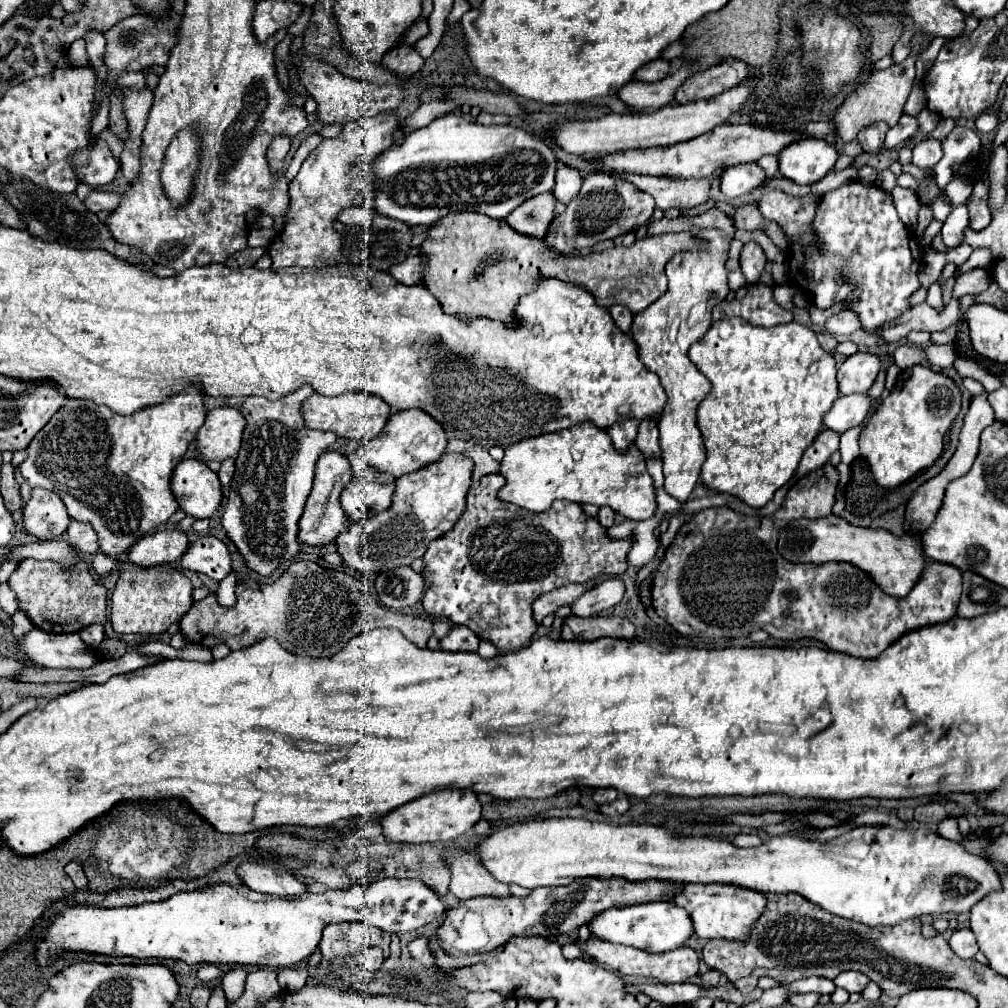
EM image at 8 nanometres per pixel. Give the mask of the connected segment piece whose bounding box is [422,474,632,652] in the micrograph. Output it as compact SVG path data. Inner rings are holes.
M500 474L484 476L478 484L474 484L466 494L466 512L460 516L456 526L428 546L428 552L424 554L426 570L422 574L428 590L424 592L422 604L428 614L446 616L452 624L466 626L482 640L490 638L498 650L508 652L530 644L532 634L538 628L532 618L532 602L538 596L568 582L588 582L600 574L624 574L628 568L628 550L632 548L632 540L610 540L606 536L606 528L602 528L596 518L586 516L580 504L556 500L550 510L534 514L524 508L516 508L514 504L502 502L496 496L502 484L504 478ZM492 618L498 624L496 628L490 626Z

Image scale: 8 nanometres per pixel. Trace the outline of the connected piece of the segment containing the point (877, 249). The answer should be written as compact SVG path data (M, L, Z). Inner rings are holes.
M850 182L836 190L830 190L820 198L812 228L816 242L808 246L804 254L790 254L788 268L790 278L812 296L812 304L816 308L828 310L832 304L846 302L850 304L850 310L858 314L862 330L868 334L878 334L886 324L910 308L908 298L920 288L920 252L914 234L900 222L890 192L884 192L880 188L864 188L860 182Z

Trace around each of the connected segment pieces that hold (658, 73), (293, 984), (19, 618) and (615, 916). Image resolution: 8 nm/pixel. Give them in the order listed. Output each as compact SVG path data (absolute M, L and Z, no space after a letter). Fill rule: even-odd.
M654 60L650 64L644 64L636 74L634 78L636 80L642 80L642 82L656 82L656 80L662 80L666 74L668 74L668 68L670 68L670 62L668 60Z
M284 968L278 972L278 982L284 992L292 992L294 988L302 988L308 980L308 972L302 968Z
M16 612L16 614L12 616L12 620L14 620L12 632L14 632L14 640L16 640L16 642L22 640L22 638L34 628L34 624L32 624L32 620L28 620L26 612Z
M644 902L626 908L610 908L598 914L590 922L590 932L602 940L628 944L646 952L668 952L672 948L680 948L692 936L694 928L690 924L690 916L686 910L678 908L672 902Z

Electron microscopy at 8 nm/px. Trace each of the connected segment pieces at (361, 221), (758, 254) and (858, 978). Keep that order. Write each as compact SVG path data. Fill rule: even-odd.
M358 206L358 208L346 208L338 220L346 226L358 226L362 230L370 228L372 220L374 220L374 210L372 208L366 208L366 206Z
M754 242L744 244L742 256L740 256L740 268L742 268L742 272L744 272L750 286L760 284L764 266L766 266L766 256L764 256L762 248L758 244L754 244Z
M848 970L848 972L842 972L842 974L838 974L838 978L834 978L834 984L836 986L840 986L840 988L844 988L846 992L862 992L866 986L868 986L868 982L870 982L870 978L866 976L866 974L862 974L862 972L854 972L854 970Z

